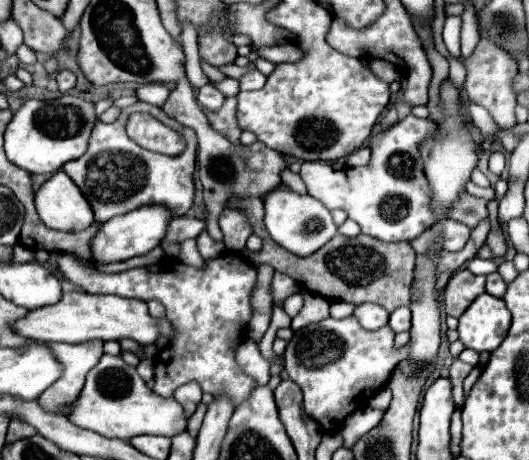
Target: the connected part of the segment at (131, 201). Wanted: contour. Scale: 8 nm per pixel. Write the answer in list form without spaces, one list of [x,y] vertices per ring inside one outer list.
[[[136,102],[128,108],[122,108],[120,116],[114,122],[110,122],[110,124],[98,122],[90,134],[86,154],[80,156],[78,160],[66,162],[62,166],[62,170],[74,180],[74,184],[78,184],[80,192],[92,206],[94,222],[100,222],[100,224],[114,216],[128,214],[140,206],[158,204],[158,206],[168,208],[168,212],[172,216],[184,216],[188,212],[188,208],[192,206],[192,198],[194,198],[192,174],[194,174],[196,146],[198,146],[194,132],[192,130],[176,130],[176,132],[180,132],[180,136],[186,142],[186,150],[180,156],[156,154],[156,152],[140,148],[126,136],[124,124],[132,112],[148,112],[154,118],[158,118],[160,122],[174,126],[172,120],[158,106],[152,106],[146,102]]]

